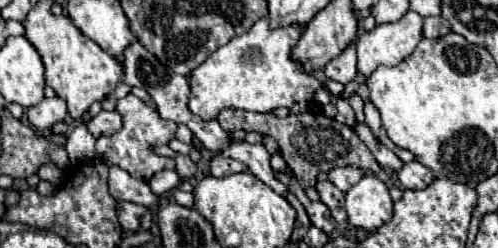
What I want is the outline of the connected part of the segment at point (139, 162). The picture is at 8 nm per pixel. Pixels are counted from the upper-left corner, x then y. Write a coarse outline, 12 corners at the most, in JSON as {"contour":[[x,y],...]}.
{"contour":[[134,94],[120,98],[118,134],[98,138],[96,154],[146,180],[172,158],[152,146],[174,138],[176,124]]}

